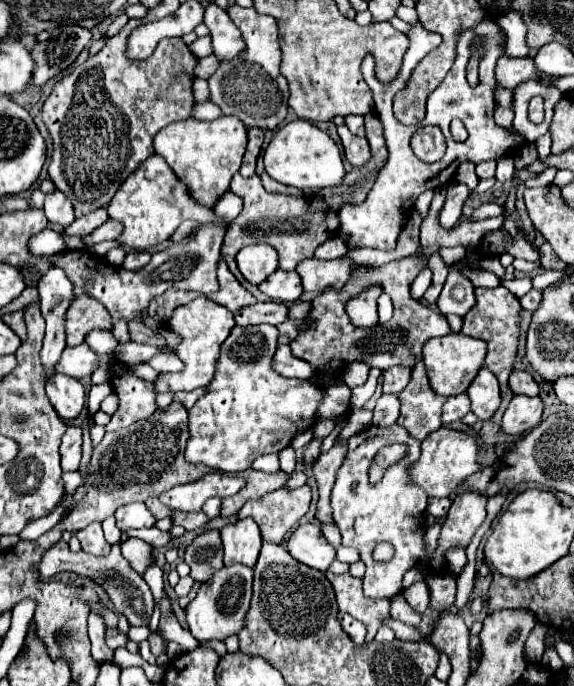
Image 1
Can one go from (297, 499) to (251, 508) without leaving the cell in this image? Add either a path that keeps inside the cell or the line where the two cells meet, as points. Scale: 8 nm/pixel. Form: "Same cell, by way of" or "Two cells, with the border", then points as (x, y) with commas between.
Same cell, by way of (275, 515)

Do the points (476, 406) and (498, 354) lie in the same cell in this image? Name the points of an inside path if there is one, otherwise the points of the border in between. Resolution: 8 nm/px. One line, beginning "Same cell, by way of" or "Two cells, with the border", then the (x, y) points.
Two cells, with the border (484, 368), (489, 369), (489, 371), (493, 373), (493, 375), (497, 378), (497, 381), (500, 385), (501, 404), (495, 415), (490, 419), (490, 421)

